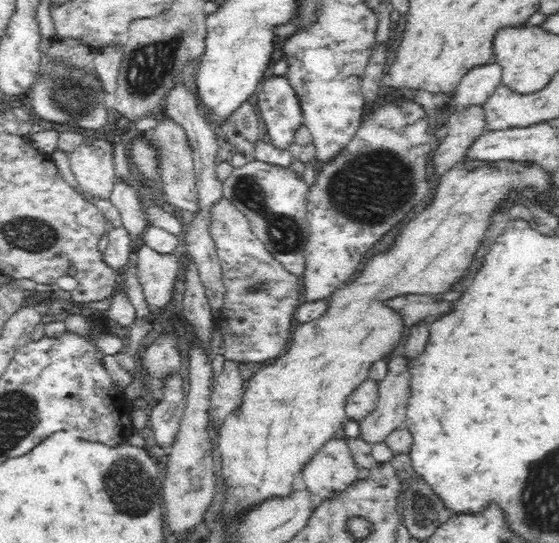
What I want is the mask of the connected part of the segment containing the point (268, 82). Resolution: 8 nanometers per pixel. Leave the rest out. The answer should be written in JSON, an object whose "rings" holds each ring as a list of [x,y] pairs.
{"rings":[[[269,73],[258,85],[254,102],[259,110],[259,115],[263,119],[264,135],[270,139],[273,146],[285,151],[285,149],[294,143],[294,133],[302,125],[303,121],[301,104],[299,103],[299,98],[297,98],[297,92],[291,88],[287,76],[275,76]]]}

